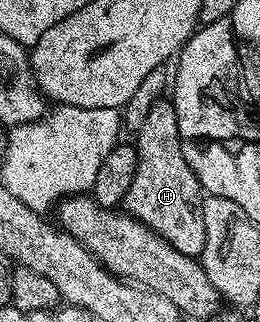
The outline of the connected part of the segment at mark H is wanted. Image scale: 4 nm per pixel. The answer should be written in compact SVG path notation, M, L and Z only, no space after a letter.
M162 99L151 107L151 115L143 127L135 130L137 170L123 202L124 212L141 221L155 235L159 235L175 251L197 259L207 243L207 231L203 227L201 202L203 190L195 171L187 163L181 146L179 123L172 100Z

